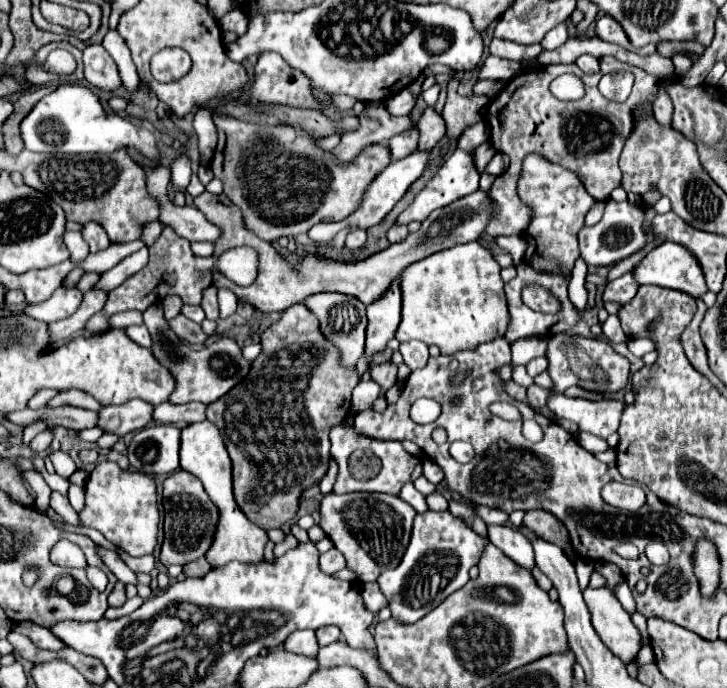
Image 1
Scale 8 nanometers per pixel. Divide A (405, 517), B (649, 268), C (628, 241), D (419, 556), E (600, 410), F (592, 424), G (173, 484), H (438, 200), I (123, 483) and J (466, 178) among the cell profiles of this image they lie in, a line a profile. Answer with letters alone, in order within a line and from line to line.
A
B
C
D
E F
G
H J
I

